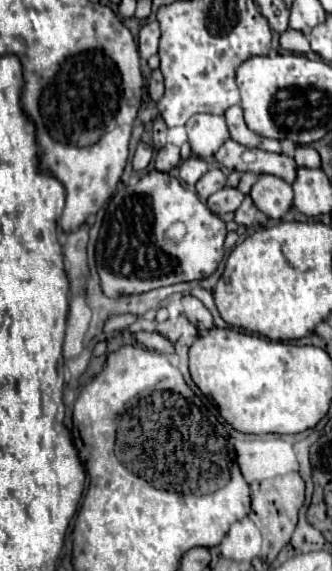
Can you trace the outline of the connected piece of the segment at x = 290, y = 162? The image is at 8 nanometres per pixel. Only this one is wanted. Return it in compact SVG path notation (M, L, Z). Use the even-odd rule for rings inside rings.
M233 139L225 141L221 149L215 153L215 159L227 169L235 171L255 171L255 173L271 173L287 183L297 179L297 163L293 157L283 153L267 153L261 149L249 149Z

